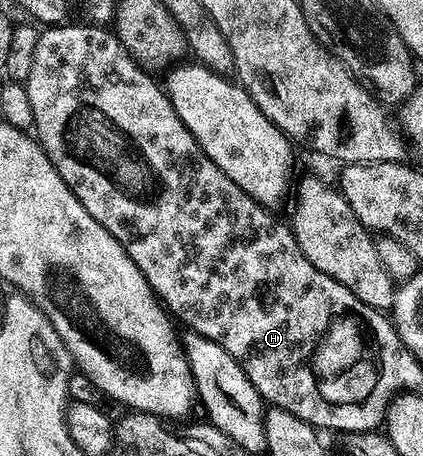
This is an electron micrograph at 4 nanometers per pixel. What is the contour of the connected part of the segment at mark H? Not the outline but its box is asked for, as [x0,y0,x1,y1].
[23,24,393,433]

